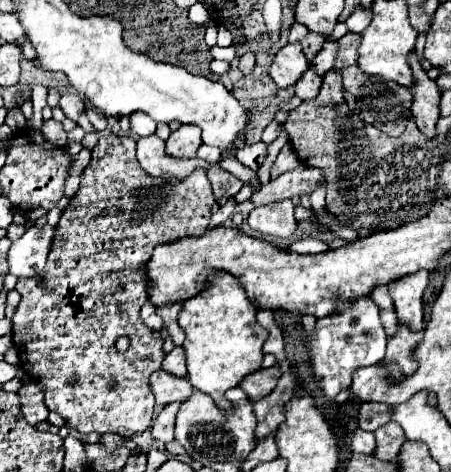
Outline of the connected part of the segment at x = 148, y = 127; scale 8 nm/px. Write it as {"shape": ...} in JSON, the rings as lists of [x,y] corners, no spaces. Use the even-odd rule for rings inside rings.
{"shape":[[[142,112],[130,115],[130,123],[132,123],[132,133],[136,133],[140,137],[142,135],[152,135],[156,131],[156,127],[158,127],[158,123],[152,117],[148,117],[148,115],[144,115]]]}

